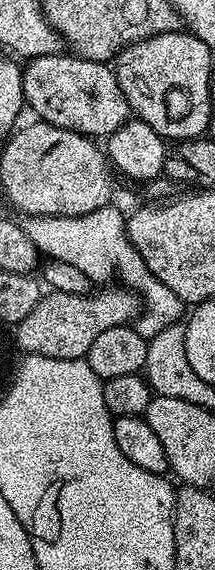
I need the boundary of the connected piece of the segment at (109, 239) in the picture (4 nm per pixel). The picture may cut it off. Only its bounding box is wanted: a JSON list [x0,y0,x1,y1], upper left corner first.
[21,204,186,339]

